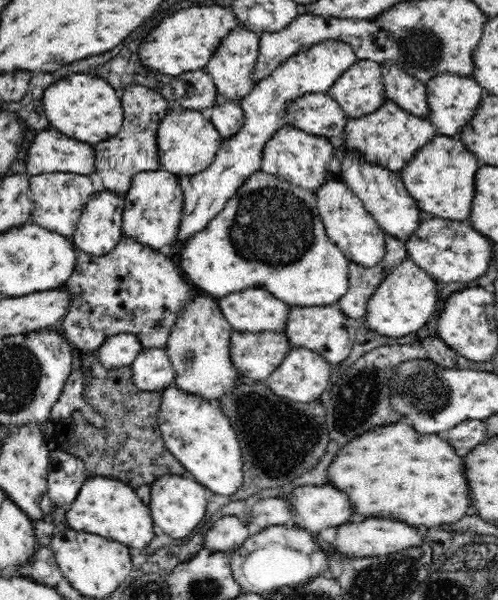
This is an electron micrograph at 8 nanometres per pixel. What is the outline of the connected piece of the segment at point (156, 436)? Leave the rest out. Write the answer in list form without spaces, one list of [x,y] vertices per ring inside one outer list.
[[[97,350],[82,354],[81,372],[84,382],[83,395],[86,403],[94,410],[101,413],[105,419],[103,428],[96,428],[92,424],[84,423],[76,429],[76,423],[72,423],[70,435],[66,433],[66,439],[70,437],[70,448],[65,452],[75,455],[85,463],[86,475],[88,478],[96,476],[114,477],[130,487],[140,487],[142,484],[150,484],[156,476],[160,475],[186,475],[188,470],[178,461],[165,446],[162,439],[162,432],[158,429],[158,413],[161,407],[161,390],[142,391],[136,388],[131,381],[131,366],[124,366],[115,369],[107,369],[98,360]]]

